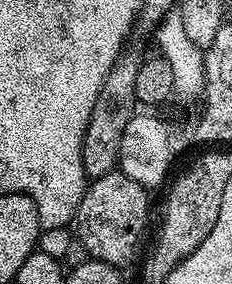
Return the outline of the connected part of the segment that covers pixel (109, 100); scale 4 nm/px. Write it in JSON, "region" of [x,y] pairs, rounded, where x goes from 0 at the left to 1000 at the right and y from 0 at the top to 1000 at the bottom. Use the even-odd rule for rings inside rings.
{"region":[[[530,187],[483,229],[466,271],[448,271],[448,299],[431,299],[431,327],[414,342],[414,370],[397,370],[397,412],[379,412],[379,454],[362,468],[353,514],[353,577],[392,634],[448,623],[470,602],[513,585],[522,539],[522,475],[560,415],[586,401],[586,257],[599,197]]]}

